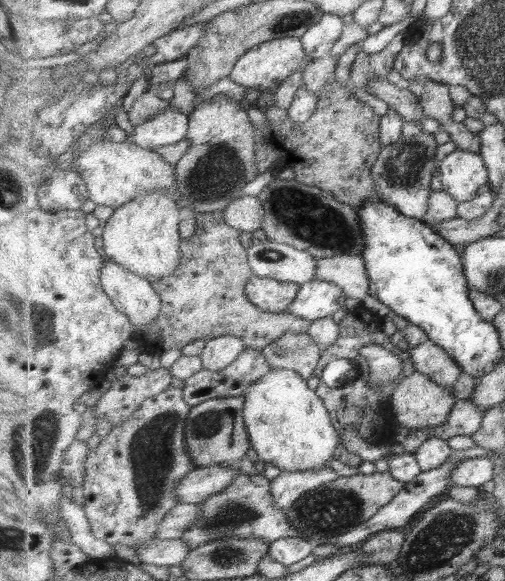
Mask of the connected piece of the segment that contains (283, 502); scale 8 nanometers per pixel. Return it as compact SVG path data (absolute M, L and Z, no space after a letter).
M332 467L313 469L312 471L281 471L271 479L271 495L275 507L290 507L296 500L316 486L336 480L340 475Z

